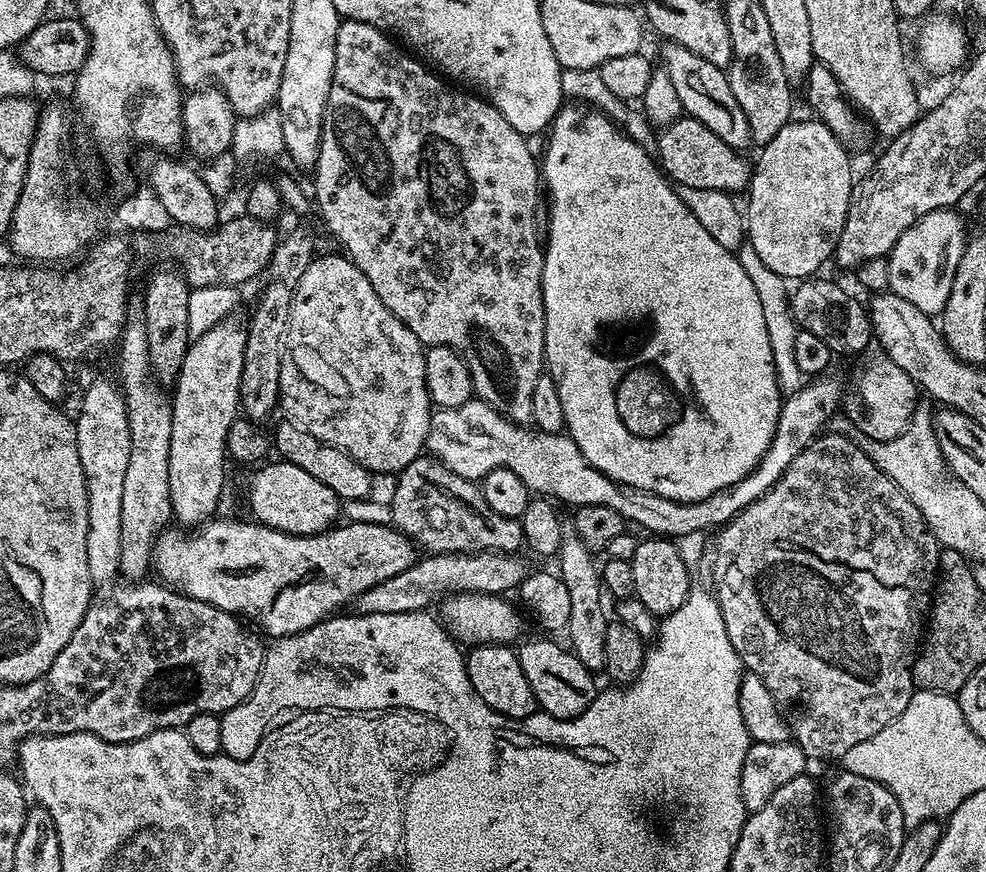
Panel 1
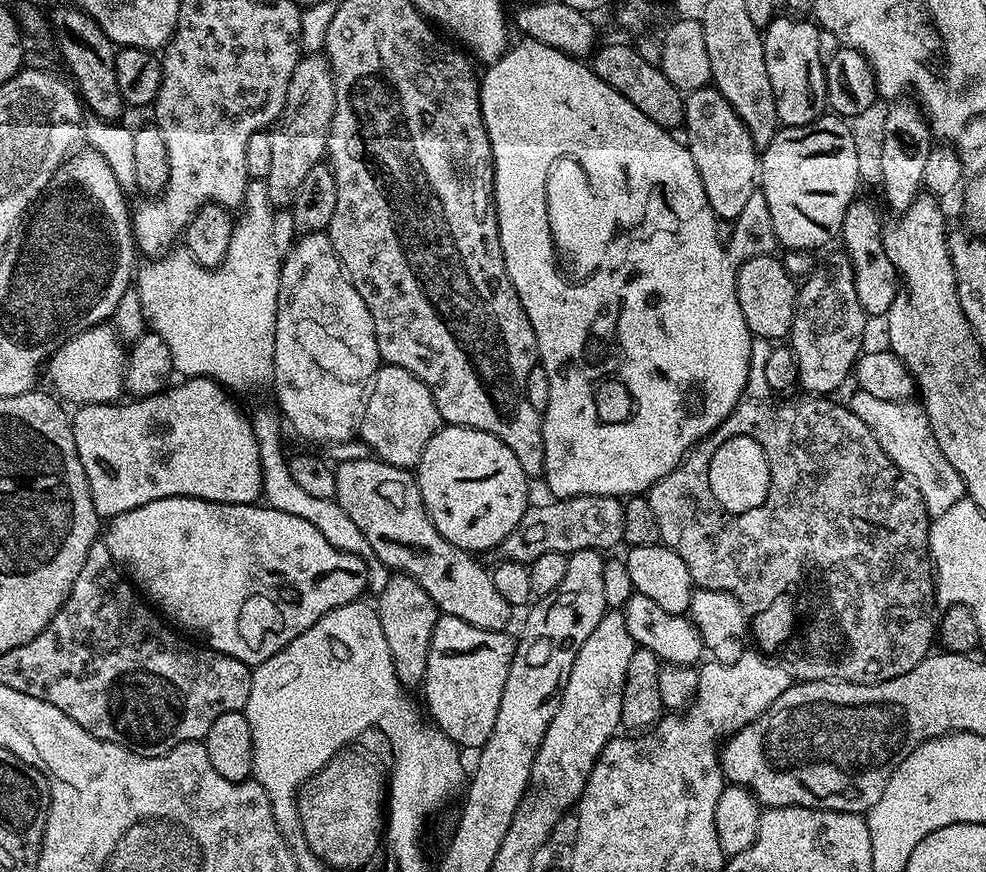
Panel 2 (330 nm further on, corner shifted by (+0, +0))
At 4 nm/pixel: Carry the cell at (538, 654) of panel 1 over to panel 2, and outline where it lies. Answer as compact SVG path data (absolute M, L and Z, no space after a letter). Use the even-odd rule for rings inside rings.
M375 458L342 461L335 469L336 503L350 514L354 526L366 534L366 542L370 542L385 568L414 578L443 615L462 618L470 626L491 632L502 632L509 627L508 619L514 608L499 594L491 571L484 569L473 553L464 552L438 534L422 502L415 475L409 469Z

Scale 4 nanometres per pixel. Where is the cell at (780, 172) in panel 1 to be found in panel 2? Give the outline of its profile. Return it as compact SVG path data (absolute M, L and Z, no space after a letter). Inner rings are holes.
M825 114L819 120L794 126L784 126L762 149L758 156L758 188L764 192L777 241L788 250L813 250L828 244L841 235L849 219L848 207L856 196L860 184L860 156L856 153L856 140L843 119Z

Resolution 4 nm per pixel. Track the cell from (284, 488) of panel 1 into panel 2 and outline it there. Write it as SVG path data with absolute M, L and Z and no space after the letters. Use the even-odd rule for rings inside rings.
M193 376L181 379L179 382L181 384L173 383L164 391L156 392L152 396L129 399L129 404L124 404L125 402L82 404L71 413L74 446L78 446L78 458L82 458L82 470L86 470L86 482L90 482L94 510L101 518L111 518L171 496L193 496L195 500L209 500L215 504L256 504L261 499L264 490L262 462L258 454L258 442L254 438L253 421L249 417L247 420L240 413L239 406L228 397L231 395L226 391L224 385L217 384L209 376Z

